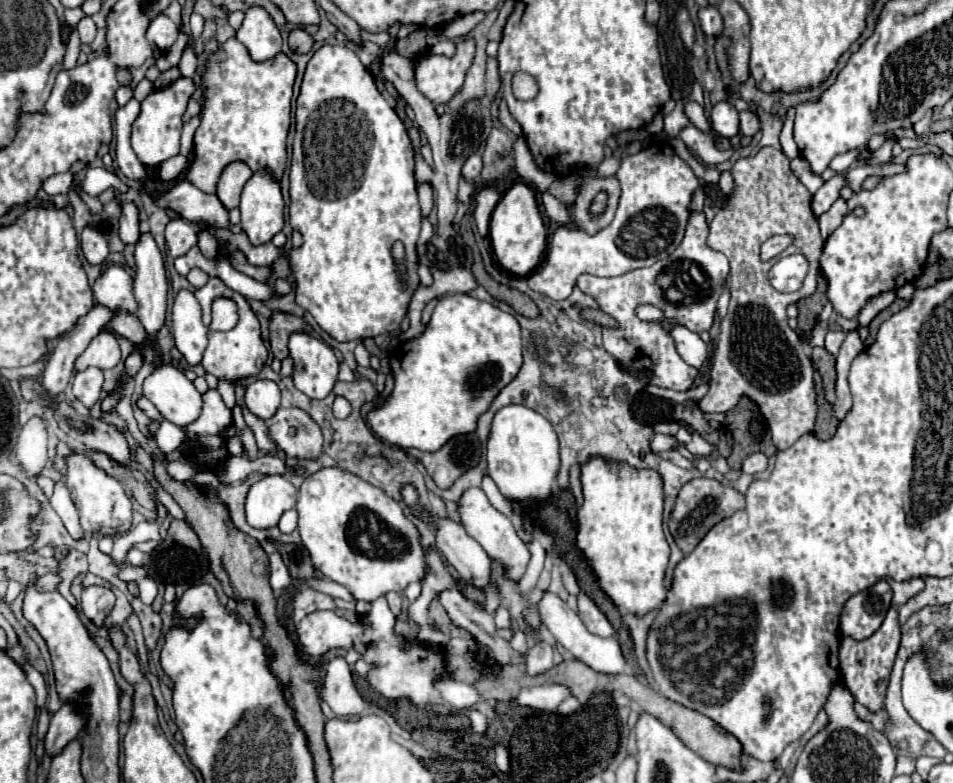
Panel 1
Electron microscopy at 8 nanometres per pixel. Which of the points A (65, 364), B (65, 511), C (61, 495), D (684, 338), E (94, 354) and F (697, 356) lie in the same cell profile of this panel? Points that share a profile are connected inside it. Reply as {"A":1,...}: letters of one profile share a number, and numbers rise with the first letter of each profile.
{"A":1,"B":2,"C":2,"D":3,"E":4,"F":3}

